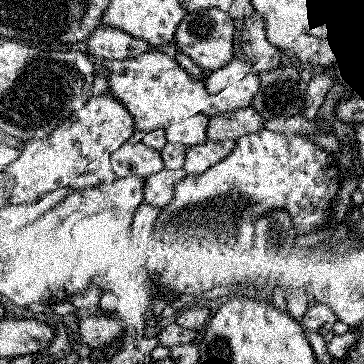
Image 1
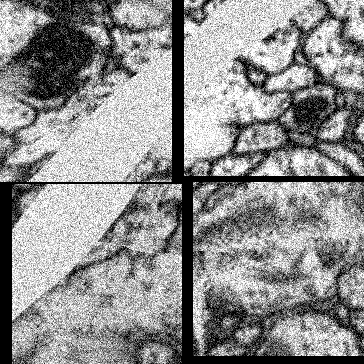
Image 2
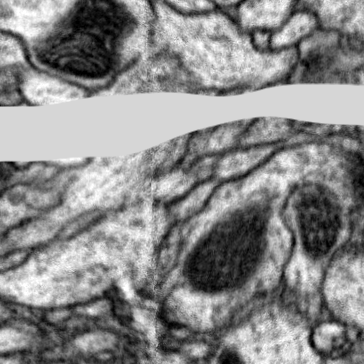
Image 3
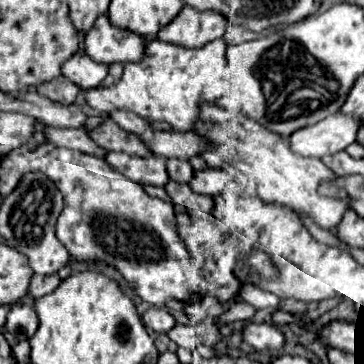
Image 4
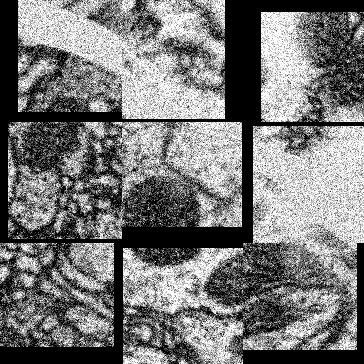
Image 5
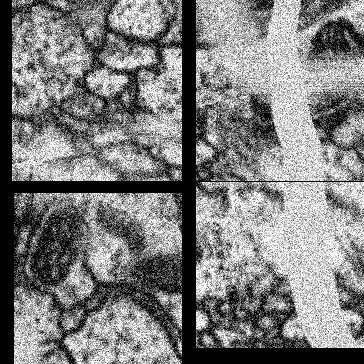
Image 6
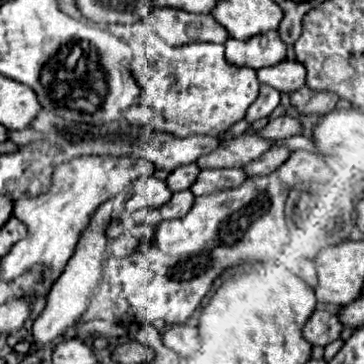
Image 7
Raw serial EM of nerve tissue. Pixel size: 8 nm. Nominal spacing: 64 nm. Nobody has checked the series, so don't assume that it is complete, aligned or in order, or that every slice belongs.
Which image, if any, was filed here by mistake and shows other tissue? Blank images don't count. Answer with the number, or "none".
5

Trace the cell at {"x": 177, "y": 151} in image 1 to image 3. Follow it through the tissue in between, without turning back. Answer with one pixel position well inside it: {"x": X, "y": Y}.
{"x": 204, "y": 168}

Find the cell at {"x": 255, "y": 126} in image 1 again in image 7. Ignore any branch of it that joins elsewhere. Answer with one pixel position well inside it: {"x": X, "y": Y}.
{"x": 233, "y": 153}

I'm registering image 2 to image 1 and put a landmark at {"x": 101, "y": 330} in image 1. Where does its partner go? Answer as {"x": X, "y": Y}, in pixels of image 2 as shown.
{"x": 165, "y": 352}

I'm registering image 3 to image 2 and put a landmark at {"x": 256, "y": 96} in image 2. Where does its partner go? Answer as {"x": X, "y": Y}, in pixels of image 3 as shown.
{"x": 264, "y": 58}

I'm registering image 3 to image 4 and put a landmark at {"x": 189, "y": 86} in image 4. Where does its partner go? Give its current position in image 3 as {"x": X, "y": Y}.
{"x": 186, "y": 49}

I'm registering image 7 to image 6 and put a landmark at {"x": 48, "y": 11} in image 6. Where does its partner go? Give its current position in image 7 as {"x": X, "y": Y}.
{"x": 337, "y": 1}

